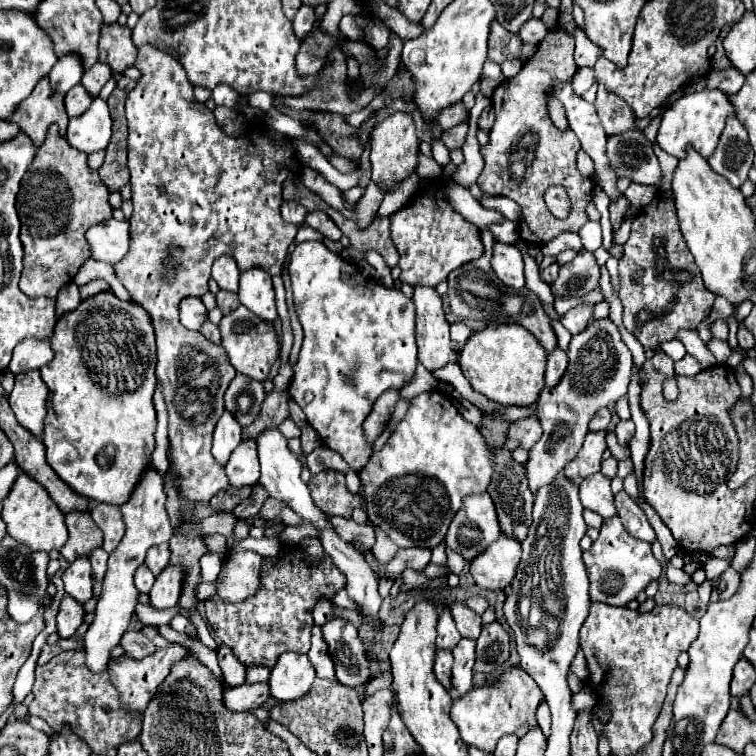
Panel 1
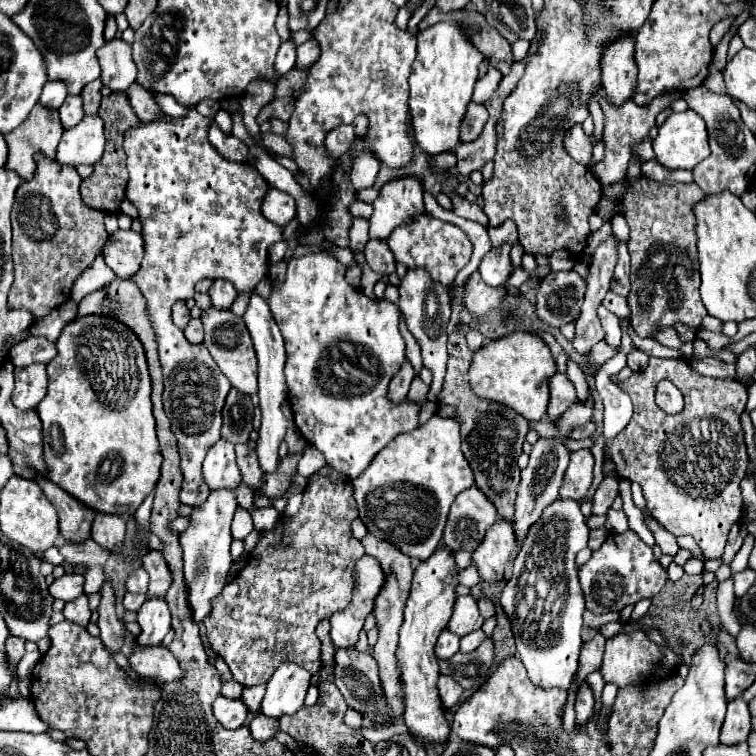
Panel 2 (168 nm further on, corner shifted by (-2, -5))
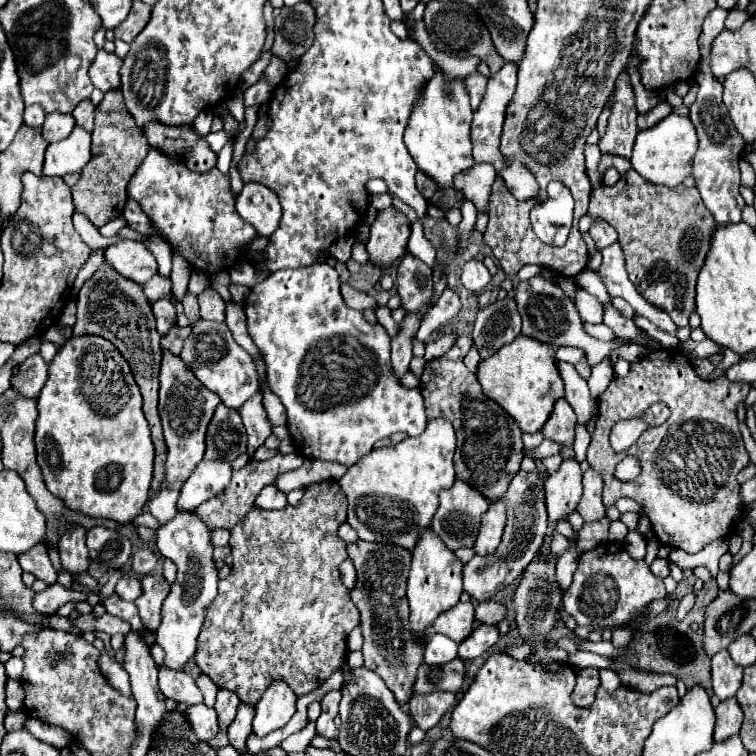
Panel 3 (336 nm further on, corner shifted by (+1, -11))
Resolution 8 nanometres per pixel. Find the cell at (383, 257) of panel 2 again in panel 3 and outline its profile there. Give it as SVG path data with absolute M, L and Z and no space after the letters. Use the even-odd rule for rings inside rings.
M348 261L348 269L350 269L350 279L348 279L348 283L354 287L354 289L358 289L358 291L364 291L364 293L368 293L378 281L380 281L380 277L382 277L382 269L380 267L374 267L374 265L370 265L370 263L366 263L366 265L360 265L360 263L356 263L356 261Z

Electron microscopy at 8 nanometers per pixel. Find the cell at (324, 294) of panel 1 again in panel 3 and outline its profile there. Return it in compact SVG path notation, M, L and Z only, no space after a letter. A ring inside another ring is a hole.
M314 263L298 269L282 269L270 273L254 289L244 307L248 331L260 351L264 351L268 385L286 407L288 431L296 451L308 459L352 467L372 451L378 439L390 437L398 431L414 437L426 429L424 397L420 388L404 389L392 373L390 335L380 323L370 325L362 311L346 307L340 295L340 277L334 267L328 263Z

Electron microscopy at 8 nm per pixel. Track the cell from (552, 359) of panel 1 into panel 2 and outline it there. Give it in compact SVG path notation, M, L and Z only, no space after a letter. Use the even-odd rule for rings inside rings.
M555 373L553 379L549 381L549 389L551 389L551 401L549 401L547 417L551 421L557 421L563 415L563 411L567 411L577 401L575 387L571 385L565 373Z

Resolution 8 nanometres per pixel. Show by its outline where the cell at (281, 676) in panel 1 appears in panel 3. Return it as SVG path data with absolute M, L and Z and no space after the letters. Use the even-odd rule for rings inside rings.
M274 681L256 703L256 717L252 729L256 735L268 735L284 727L296 713L296 693L286 681Z

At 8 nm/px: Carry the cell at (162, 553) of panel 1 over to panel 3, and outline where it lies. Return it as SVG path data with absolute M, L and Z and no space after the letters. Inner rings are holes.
M144 575L140 579L142 583L142 595L134 601L138 611L140 611L140 617L142 617L142 623L146 629L150 631L156 631L158 625L160 625L160 611L162 611L162 603L170 591L170 583L162 577L162 575Z

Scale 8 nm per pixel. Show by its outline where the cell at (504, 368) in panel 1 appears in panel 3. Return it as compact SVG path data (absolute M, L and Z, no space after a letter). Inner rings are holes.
M518 335L512 343L504 345L492 357L480 361L476 375L484 395L504 407L504 411L516 419L524 433L540 431L552 413L556 399L564 395L564 383L560 383L560 375L556 371L554 349L524 335Z

